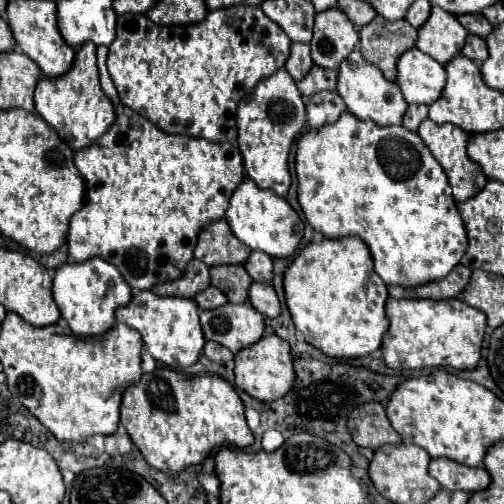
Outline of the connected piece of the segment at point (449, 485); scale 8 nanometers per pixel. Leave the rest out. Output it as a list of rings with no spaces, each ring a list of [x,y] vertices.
[[[432,459],[428,465],[430,475],[448,491],[474,493],[490,485],[490,475],[484,467],[466,467],[450,459]]]

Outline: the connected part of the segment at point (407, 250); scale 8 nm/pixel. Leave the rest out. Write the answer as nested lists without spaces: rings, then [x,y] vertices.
[[[342,113],[336,123],[320,129],[310,129],[296,141],[296,177],[298,203],[314,227],[324,237],[338,239],[356,235],[372,253],[374,269],[386,285],[414,287],[426,281],[438,281],[460,263],[466,251],[466,229],[450,193],[446,173],[426,149],[418,133],[402,125],[380,127],[368,119],[356,119],[352,113]]]

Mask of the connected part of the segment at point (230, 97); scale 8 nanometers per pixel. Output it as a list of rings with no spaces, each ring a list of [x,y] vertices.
[[[232,5],[208,11],[204,21],[188,25],[156,25],[146,15],[118,15],[116,39],[108,47],[108,73],[118,89],[120,101],[154,121],[164,133],[182,133],[208,141],[230,141],[236,145],[236,105],[262,77],[284,67],[290,55],[290,39],[280,25],[270,21],[260,7]]]

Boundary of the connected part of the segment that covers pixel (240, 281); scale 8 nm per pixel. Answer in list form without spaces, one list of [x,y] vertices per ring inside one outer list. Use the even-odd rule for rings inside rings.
[[[216,265],[210,267],[210,283],[218,287],[230,303],[246,303],[252,281],[242,265]]]

